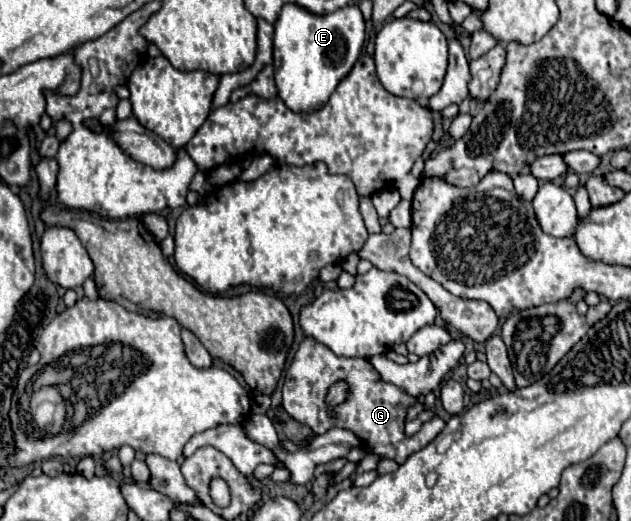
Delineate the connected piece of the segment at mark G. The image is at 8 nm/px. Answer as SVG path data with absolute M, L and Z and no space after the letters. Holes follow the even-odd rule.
M304 338L290 368L284 376L284 410L298 422L312 428L314 434L324 434L330 428L346 428L356 434L356 438L372 450L372 454L380 458L390 458L398 464L430 444L446 425L442 418L424 422L420 432L406 436L404 433L405 416L408 409L417 399L406 394L402 388L388 384L380 378L380 374L372 368L372 364L364 358L340 358L334 356L332 350L318 344L312 338ZM336 382L346 382L348 394L346 400L338 406L330 406L326 396L330 386Z

